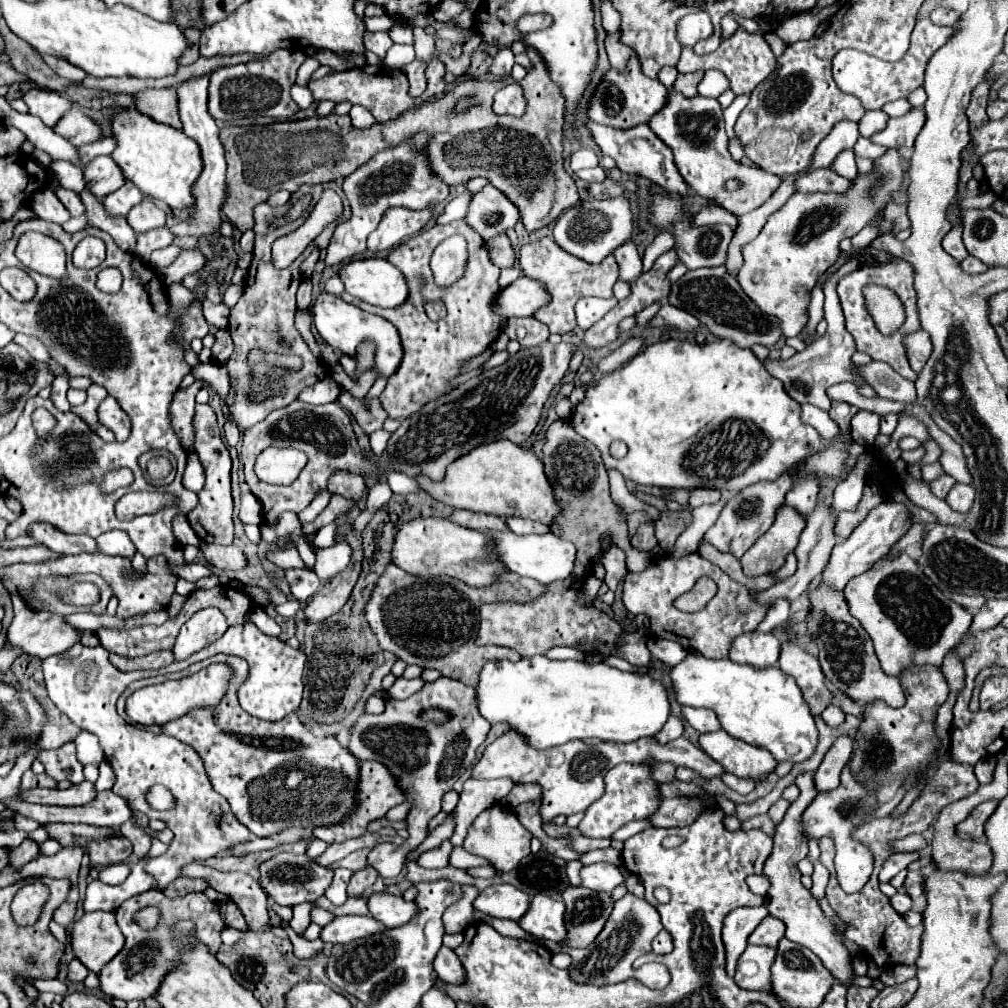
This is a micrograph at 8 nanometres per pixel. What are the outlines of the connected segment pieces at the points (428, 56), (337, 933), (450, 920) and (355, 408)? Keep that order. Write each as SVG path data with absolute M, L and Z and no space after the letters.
M413 27L414 49L417 59L430 62L436 52L436 34L429 34L421 27Z
M341 915L335 917L321 929L321 939L325 943L347 943L353 939L369 937L373 933L383 931L385 927L367 915Z
M461 885L461 889L463 889L463 897L455 901L443 915L447 933L461 933L463 929L467 929L467 925L475 921L473 919L473 901L479 895L479 889L475 885Z
M341 387L341 395L339 395L337 401L353 415L353 419L359 423L367 435L382 429L384 422L388 418L385 409L383 409L381 403L379 403L379 399L373 399L373 401L369 403L369 407L367 407L365 401L353 399L353 397L349 395L349 391L345 391L343 387Z

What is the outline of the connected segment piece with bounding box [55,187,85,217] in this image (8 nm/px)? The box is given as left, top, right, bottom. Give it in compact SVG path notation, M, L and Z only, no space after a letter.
M57 189L55 191L55 195L59 197L59 201L69 209L69 213L73 215L73 217L79 217L81 213L85 213L85 205L83 205L83 201L81 201L81 197L79 197L79 193L75 193L75 191L71 191L71 189Z

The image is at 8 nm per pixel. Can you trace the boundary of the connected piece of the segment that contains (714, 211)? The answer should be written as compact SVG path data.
M703 205L701 213L697 213L692 220L692 226L703 226L705 223L729 223L733 229L737 225L737 217L731 215L723 207L713 207L713 205Z

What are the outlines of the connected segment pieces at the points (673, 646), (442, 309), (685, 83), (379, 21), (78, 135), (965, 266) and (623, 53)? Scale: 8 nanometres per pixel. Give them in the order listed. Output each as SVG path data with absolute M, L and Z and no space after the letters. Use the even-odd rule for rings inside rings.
M649 639L647 647L651 655L659 659L665 667L675 667L687 655L687 651L679 643L667 641L667 639Z
M442 301L427 303L425 310L431 320L439 320L446 316L446 307Z
M695 71L691 75L679 75L675 81L675 89L679 89L685 97L695 97L697 95L697 85L703 79L703 71Z
M387 15L381 17L363 18L366 30L371 32L390 30L396 24L394 18Z
M71 109L71 113L65 113L53 131L67 139L71 145L93 143L101 137L101 129L81 109Z
M967 257L965 261L961 261L961 269L963 269L965 273L983 273L983 271L991 269L991 265L985 265L983 261L979 261L979 259L975 259L975 257Z
M615 31L615 33L609 33L607 37L605 37L605 51L607 51L607 55L609 55L609 63L615 67L615 69L623 69L626 67L627 61L629 57L637 57L636 53L633 53L627 45L623 45L621 41L619 41L619 31Z

